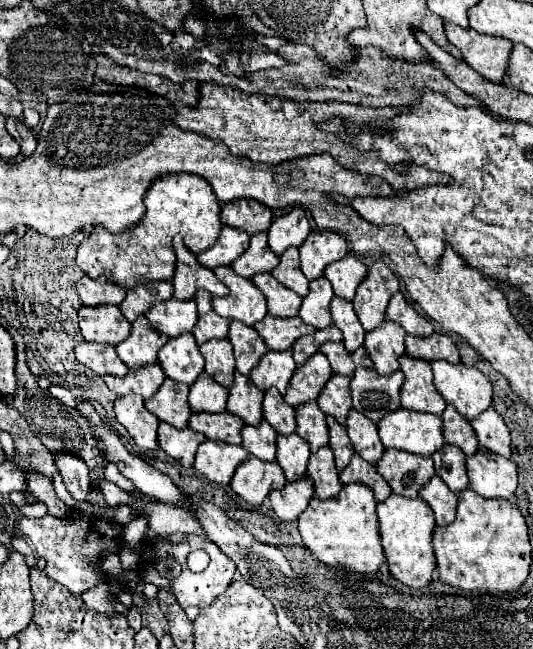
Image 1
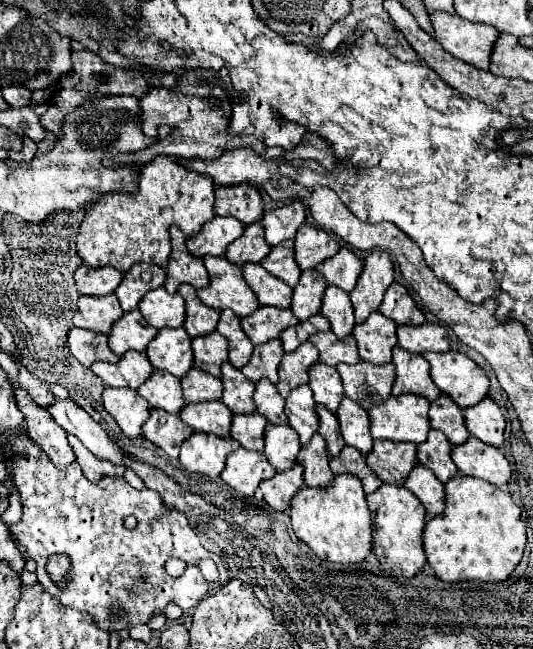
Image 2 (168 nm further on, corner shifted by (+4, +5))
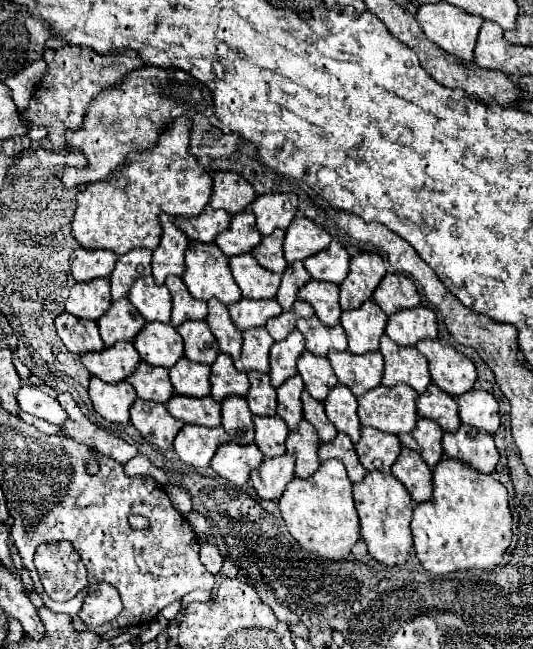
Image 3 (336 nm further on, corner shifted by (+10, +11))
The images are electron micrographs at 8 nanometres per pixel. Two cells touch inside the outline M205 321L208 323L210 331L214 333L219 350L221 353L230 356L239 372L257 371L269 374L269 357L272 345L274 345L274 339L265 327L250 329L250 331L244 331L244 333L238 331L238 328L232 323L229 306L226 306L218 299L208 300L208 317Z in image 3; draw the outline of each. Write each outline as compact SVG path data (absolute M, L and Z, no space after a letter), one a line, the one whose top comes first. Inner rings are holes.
M218 299L208 300L208 317L205 319L218 342L219 350L233 361L241 356L243 336L232 323L229 306Z
M265 327L250 329L242 333L243 343L241 356L234 361L239 372L250 371L269 374L269 357L274 339Z

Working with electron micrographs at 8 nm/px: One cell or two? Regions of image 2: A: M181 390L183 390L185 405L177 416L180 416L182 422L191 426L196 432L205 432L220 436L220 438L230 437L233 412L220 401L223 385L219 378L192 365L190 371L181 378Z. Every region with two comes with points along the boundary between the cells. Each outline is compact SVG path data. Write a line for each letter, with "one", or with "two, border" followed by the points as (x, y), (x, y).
A: two, border (219, 401), (209, 400), (185, 404)

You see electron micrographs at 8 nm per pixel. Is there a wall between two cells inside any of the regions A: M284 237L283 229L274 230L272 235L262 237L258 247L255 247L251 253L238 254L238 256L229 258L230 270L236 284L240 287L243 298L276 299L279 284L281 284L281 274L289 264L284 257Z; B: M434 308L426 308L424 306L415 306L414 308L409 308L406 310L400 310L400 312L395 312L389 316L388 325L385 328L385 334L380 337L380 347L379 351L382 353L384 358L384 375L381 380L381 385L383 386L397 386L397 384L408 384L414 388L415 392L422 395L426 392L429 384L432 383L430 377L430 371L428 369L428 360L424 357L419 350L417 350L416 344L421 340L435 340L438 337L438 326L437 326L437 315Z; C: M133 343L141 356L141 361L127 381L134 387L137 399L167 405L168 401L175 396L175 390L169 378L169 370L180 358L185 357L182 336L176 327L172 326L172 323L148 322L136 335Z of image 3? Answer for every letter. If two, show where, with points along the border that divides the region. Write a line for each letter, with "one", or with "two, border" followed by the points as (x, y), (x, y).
A: two, border (251, 252), (251, 255), (263, 267), (280, 275)
B: two, border (385, 334), (400, 345), (412, 345), (414, 347)
C: two, border (141, 361), (165, 367), (168, 370)

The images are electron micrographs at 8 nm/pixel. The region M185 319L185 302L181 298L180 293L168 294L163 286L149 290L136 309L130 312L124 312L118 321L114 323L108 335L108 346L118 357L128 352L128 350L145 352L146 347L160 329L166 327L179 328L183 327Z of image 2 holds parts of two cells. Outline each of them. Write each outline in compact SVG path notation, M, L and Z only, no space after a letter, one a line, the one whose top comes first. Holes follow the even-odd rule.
M163 286L149 290L137 306L144 320L154 328L183 327L185 319L185 302L180 293L168 294Z
M140 310L124 312L118 321L114 323L108 335L108 346L118 357L128 350L145 352L146 347L158 334L158 329L150 326L144 320Z

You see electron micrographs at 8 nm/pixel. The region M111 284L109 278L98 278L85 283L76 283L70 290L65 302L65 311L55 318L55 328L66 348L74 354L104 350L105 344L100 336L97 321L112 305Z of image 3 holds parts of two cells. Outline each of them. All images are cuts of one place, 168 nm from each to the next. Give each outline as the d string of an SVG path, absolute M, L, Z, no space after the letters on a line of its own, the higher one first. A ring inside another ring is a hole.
M109 278L76 283L65 302L65 311L72 316L97 322L112 305Z
M63 311L55 318L55 328L63 344L74 354L84 355L104 350L105 344L97 322L78 319Z

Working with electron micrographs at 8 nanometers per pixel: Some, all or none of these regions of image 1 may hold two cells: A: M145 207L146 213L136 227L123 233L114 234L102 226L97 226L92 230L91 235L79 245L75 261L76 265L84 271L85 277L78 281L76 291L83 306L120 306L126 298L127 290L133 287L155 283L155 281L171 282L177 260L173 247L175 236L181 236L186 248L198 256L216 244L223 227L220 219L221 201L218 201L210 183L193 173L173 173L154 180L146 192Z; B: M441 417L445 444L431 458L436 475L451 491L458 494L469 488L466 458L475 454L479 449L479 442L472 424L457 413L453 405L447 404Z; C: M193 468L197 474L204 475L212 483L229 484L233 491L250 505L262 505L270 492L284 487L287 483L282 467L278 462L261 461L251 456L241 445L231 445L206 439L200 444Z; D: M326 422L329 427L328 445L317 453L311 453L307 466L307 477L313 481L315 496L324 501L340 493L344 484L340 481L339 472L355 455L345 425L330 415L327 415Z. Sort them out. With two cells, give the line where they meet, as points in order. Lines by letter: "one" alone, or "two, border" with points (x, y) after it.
A: two, border (85, 276), (95, 279), (102, 277), (107, 282), (127, 289)
B: two, border (445, 444), (454, 444), (467, 457)
C: two, border (251, 456), (234, 471), (229, 483)
D: two, border (326, 446), (332, 452), (334, 465), (338, 472)

